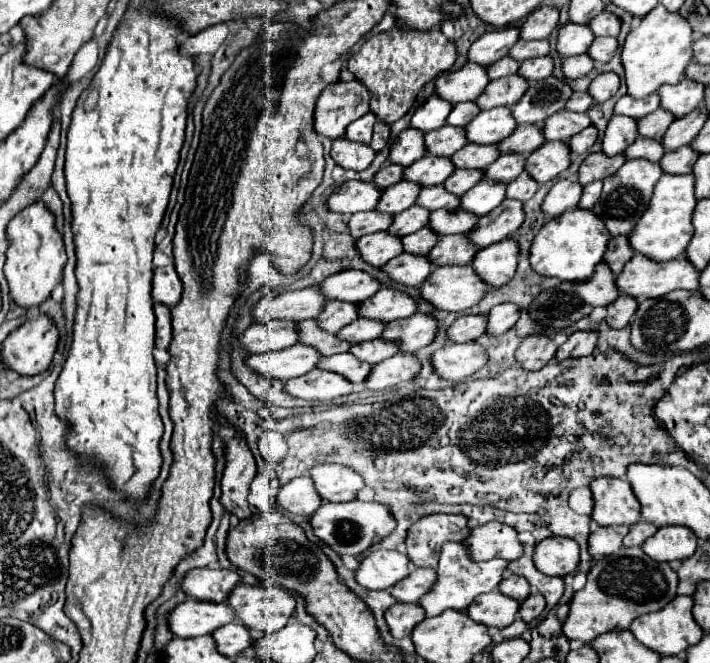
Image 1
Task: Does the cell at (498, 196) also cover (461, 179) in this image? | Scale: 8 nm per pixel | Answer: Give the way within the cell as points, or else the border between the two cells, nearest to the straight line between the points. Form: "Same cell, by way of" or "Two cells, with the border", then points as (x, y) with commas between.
Two cells, with the border (460, 197), (465, 192), (471, 190), (484, 177)

